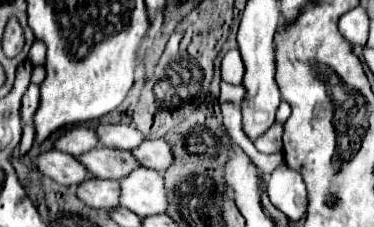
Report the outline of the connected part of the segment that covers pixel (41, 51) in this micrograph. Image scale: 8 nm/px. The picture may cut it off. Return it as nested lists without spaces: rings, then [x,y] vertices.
[[[34,41],[28,59],[30,59],[32,65],[44,65],[44,59],[46,59],[46,45],[44,45],[42,41]]]

